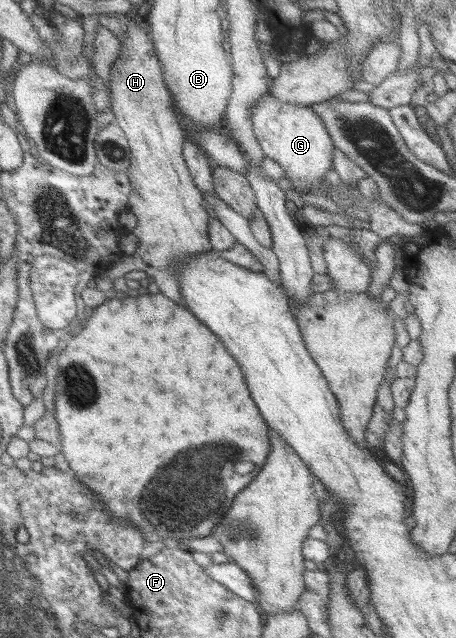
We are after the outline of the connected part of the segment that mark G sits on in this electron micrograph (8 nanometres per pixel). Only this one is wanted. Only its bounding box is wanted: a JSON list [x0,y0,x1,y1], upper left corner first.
[250,93,334,195]

